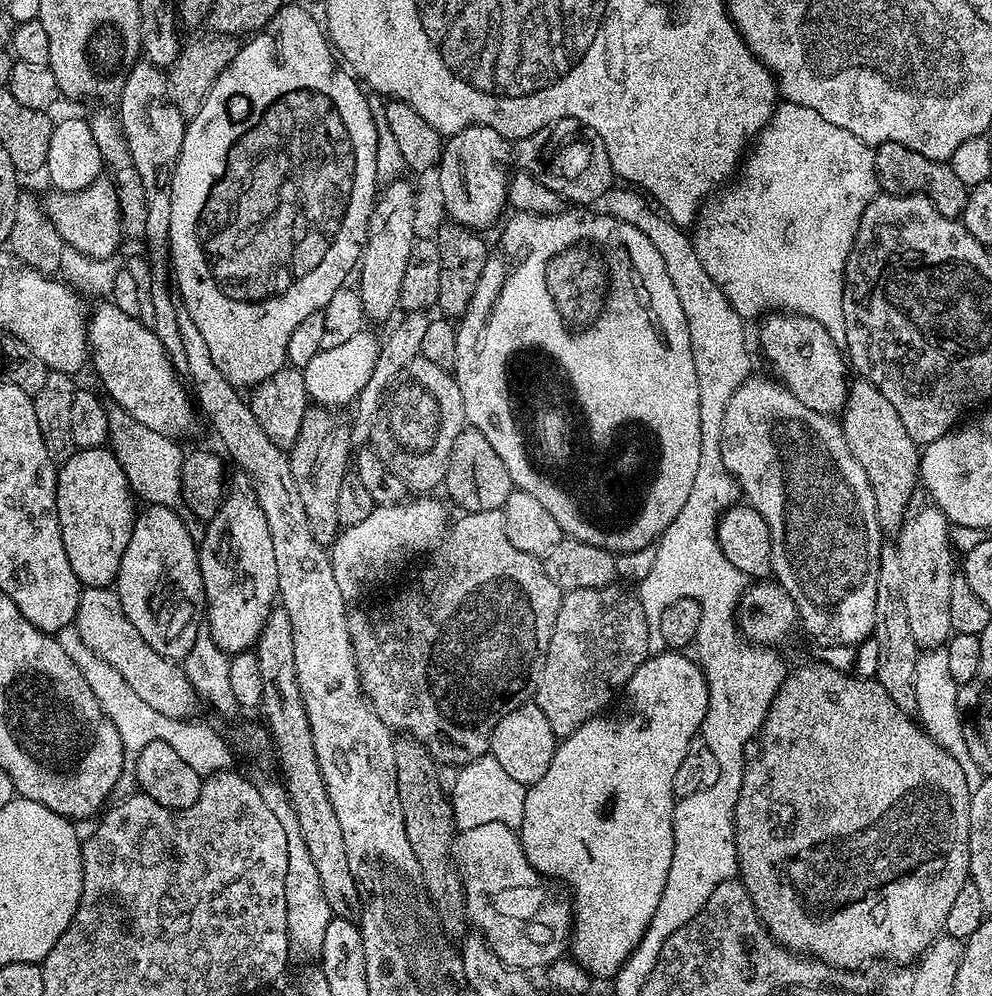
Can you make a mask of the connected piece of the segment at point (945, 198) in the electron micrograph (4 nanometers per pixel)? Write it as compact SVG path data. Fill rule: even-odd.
M898 142L877 144L874 151L876 182L881 193L889 196L924 196L938 206L938 214L951 220L963 217L969 189L960 181L958 174L954 174L951 163L931 160L918 154L918 150L910 150L910 146L902 146Z

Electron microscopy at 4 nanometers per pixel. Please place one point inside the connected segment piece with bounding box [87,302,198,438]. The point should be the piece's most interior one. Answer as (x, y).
(132, 364)

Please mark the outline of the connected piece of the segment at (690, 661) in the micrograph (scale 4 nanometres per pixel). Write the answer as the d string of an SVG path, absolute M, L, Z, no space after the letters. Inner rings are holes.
M663 650L649 655L638 670L628 679L626 693L628 704L632 709L625 716L608 716L601 714L588 720L581 728L574 730L574 734L563 737L557 743L556 753L550 762L550 770L538 778L525 794L525 814L518 829L520 845L534 870L541 877L553 876L556 880L565 880L567 891L572 898L572 935L570 937L570 956L593 977L615 977L617 970L626 962L628 955L638 946L642 934L646 934L646 926L650 926L650 918L654 918L654 910L658 910L658 902L662 898L662 890L666 886L666 874L670 874L670 858L674 858L674 830L672 829L672 809L674 797L672 783L678 765L686 754L686 746L699 733L702 722L706 718L708 709L708 687L704 672L699 663L691 655L680 650Z

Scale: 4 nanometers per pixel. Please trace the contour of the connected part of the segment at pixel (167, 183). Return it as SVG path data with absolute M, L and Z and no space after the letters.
M141 59L130 70L126 86L122 86L118 107L118 119L130 146L130 158L134 158L134 170L138 170L138 178L142 178L142 190L146 196L146 222L142 236L143 239L148 239L148 244L152 247L151 259L156 261L163 256L165 259L169 251L172 179L182 150L186 118L170 106L165 69L145 59Z

